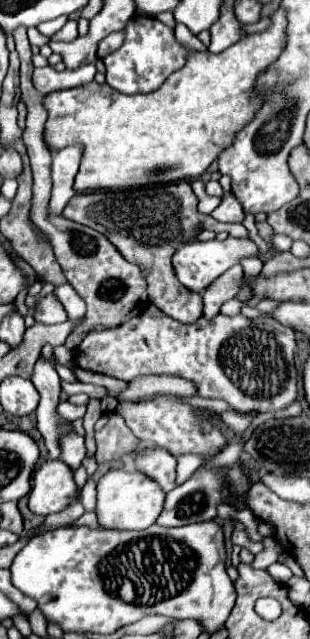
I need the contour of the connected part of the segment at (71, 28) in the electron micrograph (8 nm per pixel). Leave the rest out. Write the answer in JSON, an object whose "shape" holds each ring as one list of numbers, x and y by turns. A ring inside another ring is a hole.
{"shape":[[72,16,66,22,66,26,52,36,52,40,60,40,60,42,72,42,74,38,78,38,78,18,76,16]]}

